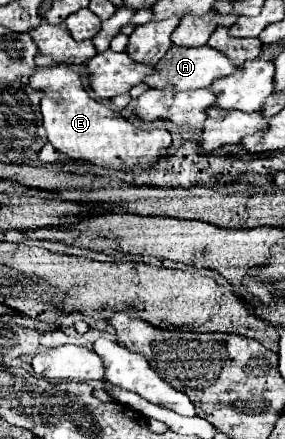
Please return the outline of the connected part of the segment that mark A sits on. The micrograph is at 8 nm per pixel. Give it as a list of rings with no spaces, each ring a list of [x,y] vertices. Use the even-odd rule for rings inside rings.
[[[204,45],[204,47],[172,47],[158,63],[156,63],[156,71],[152,75],[148,75],[144,79],[144,83],[148,83],[150,87],[158,87],[158,89],[170,89],[170,91],[190,91],[190,89],[202,89],[202,87],[210,87],[214,79],[220,77],[228,77],[230,73],[236,73],[238,67],[226,57],[222,55],[218,49]]]

